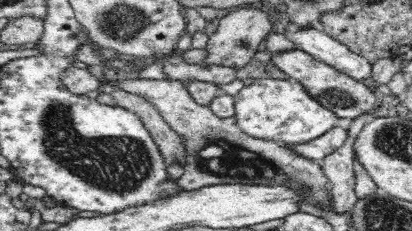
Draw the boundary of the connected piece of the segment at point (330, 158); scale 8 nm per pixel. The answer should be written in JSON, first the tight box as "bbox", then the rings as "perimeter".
{"bbox":[319,113,370,214],"perimeter":[[[366,113],[354,119],[348,129],[346,143],[319,161],[325,176],[329,179],[332,206],[338,214],[353,212],[354,205],[357,203],[353,145],[369,118],[370,113]]]}

